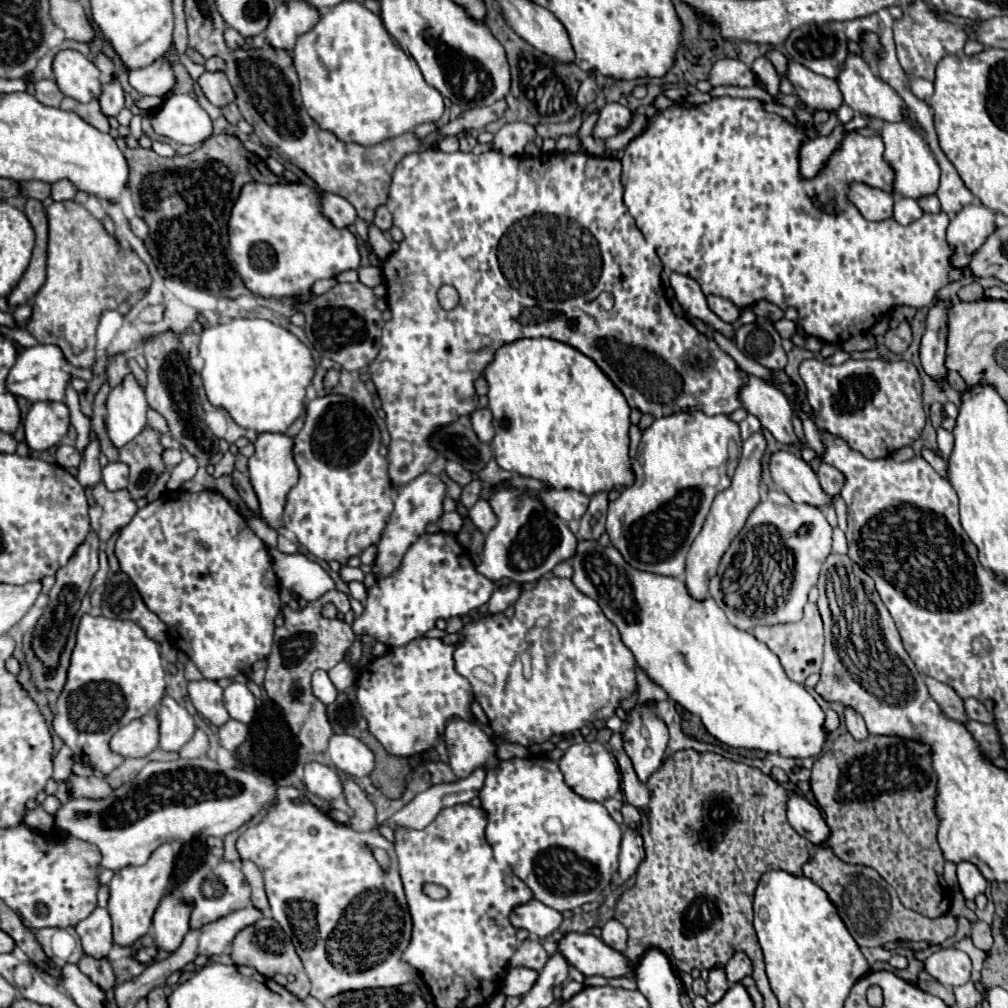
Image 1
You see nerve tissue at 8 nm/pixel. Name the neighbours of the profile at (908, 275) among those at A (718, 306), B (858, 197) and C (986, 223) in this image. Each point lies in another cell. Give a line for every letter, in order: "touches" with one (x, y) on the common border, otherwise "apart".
A: touches (727, 300)
B: touches (856, 206)
C: touches (951, 246)

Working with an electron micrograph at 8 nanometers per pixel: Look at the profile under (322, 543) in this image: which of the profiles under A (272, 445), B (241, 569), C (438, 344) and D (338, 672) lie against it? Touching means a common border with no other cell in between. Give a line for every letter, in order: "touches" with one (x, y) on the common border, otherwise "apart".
A: touches (293, 485)
B: apart
C: touches (388, 472)
D: apart

